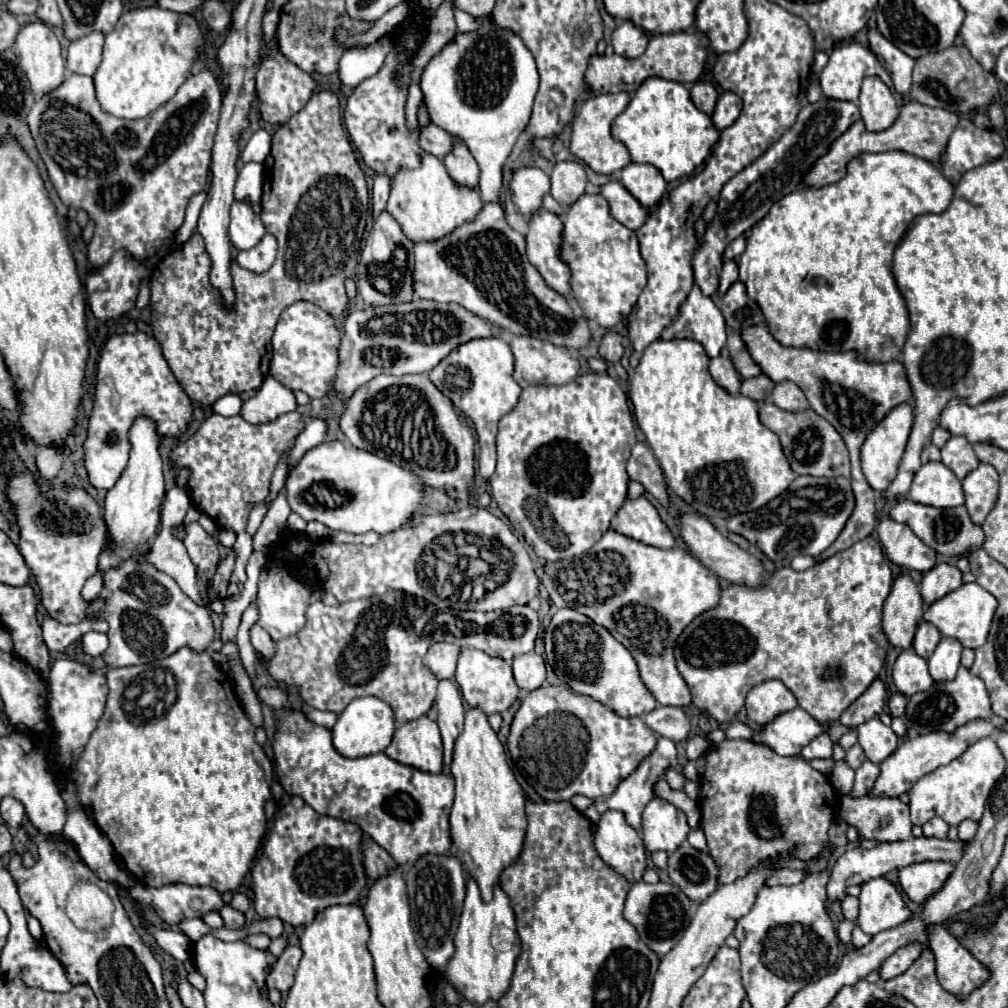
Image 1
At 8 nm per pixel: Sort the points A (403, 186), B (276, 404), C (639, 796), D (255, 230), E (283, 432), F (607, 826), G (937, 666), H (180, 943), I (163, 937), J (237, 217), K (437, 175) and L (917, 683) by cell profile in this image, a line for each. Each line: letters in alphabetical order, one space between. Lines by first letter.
A K
B
C
D J
E
F
G
H I
L

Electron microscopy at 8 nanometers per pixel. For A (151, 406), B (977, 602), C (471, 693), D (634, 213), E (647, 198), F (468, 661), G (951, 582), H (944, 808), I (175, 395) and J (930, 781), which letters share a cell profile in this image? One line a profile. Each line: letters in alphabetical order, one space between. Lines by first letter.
A I
B
C F
D
E
G
H J

